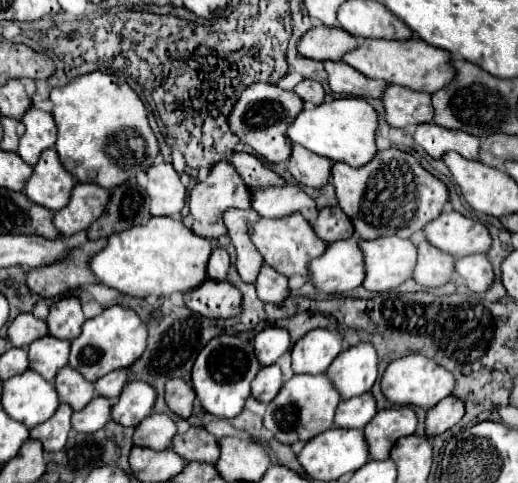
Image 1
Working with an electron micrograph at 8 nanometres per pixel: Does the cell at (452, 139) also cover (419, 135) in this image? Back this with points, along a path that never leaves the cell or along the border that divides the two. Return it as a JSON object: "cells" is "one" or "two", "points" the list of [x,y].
{"cells":"one","points":[[436,134]]}

